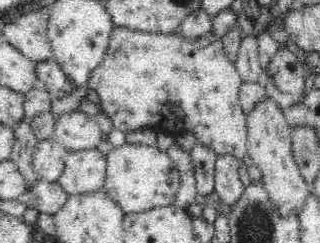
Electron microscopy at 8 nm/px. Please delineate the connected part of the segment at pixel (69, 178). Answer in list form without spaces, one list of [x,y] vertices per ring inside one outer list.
[[[98,149],[67,151],[64,169],[56,182],[69,195],[103,190],[106,179],[106,156]]]

